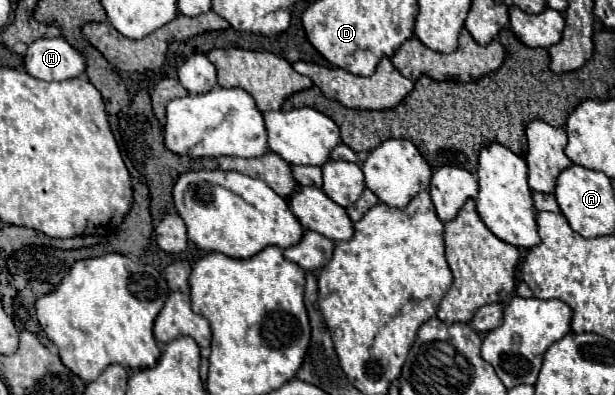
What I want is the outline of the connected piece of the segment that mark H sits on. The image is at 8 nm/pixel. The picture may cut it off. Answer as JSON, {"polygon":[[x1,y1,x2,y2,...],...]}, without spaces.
{"polygon":[[39,38,29,44,25,68,47,82,63,82,85,72,85,58,65,38]]}

